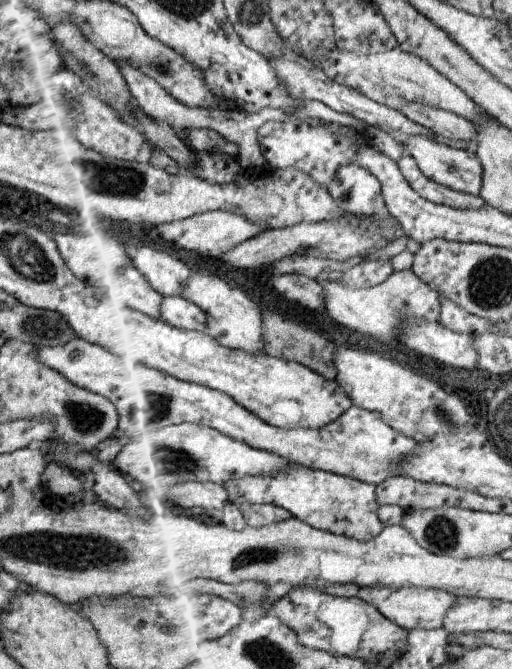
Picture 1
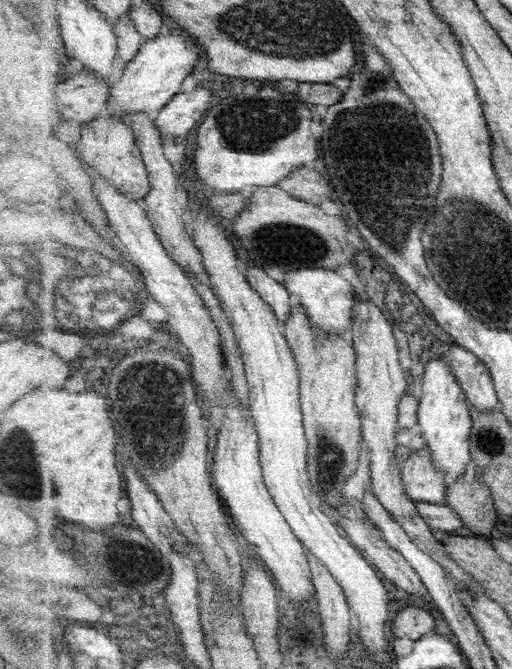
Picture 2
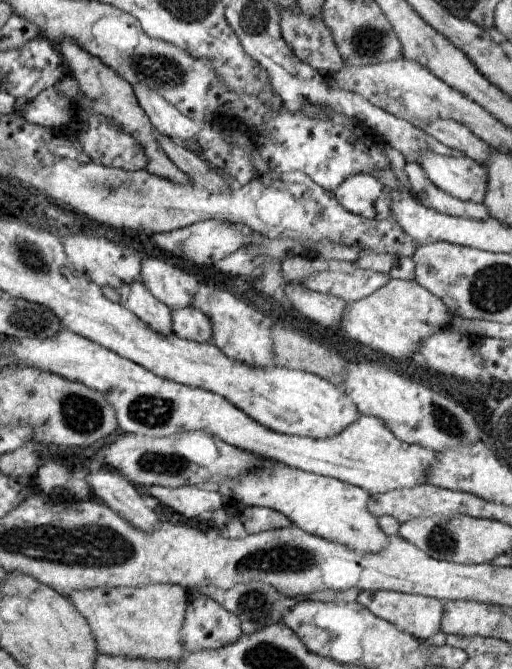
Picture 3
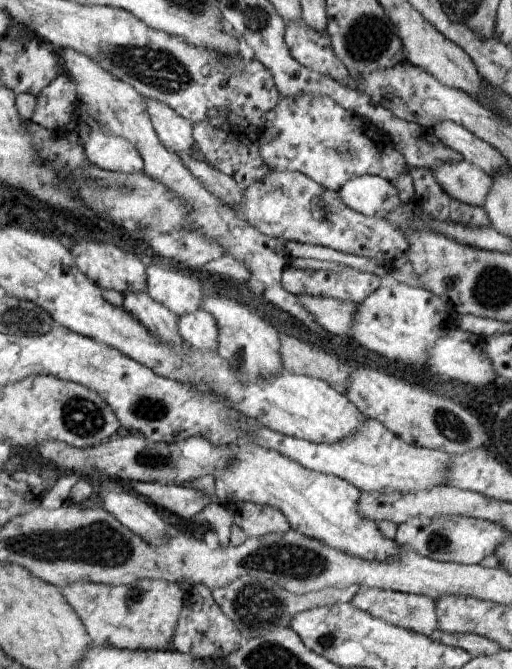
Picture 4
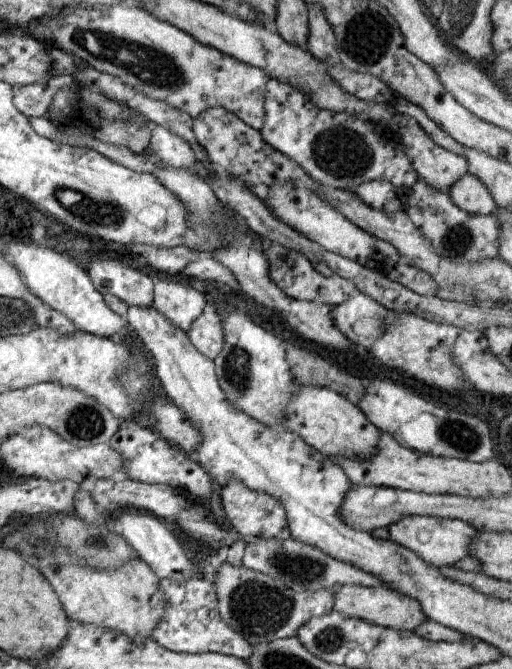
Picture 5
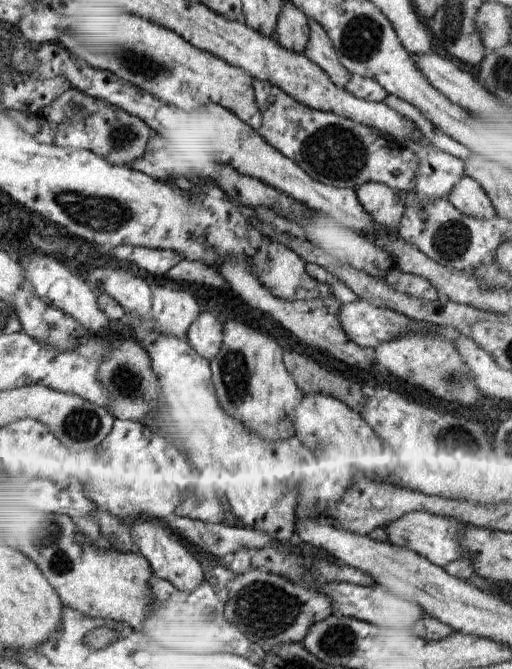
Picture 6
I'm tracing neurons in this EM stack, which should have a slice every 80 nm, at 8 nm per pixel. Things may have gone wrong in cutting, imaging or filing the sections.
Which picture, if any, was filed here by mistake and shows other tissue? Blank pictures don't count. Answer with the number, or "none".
2

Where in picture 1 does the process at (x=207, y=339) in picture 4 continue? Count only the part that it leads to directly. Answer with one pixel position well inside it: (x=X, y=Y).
(x=175, y=311)

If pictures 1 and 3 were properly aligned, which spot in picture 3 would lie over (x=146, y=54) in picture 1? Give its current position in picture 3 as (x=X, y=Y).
(x=148, y=60)

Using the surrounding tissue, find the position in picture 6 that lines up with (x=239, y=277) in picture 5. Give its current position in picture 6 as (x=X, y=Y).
(x=234, y=277)

